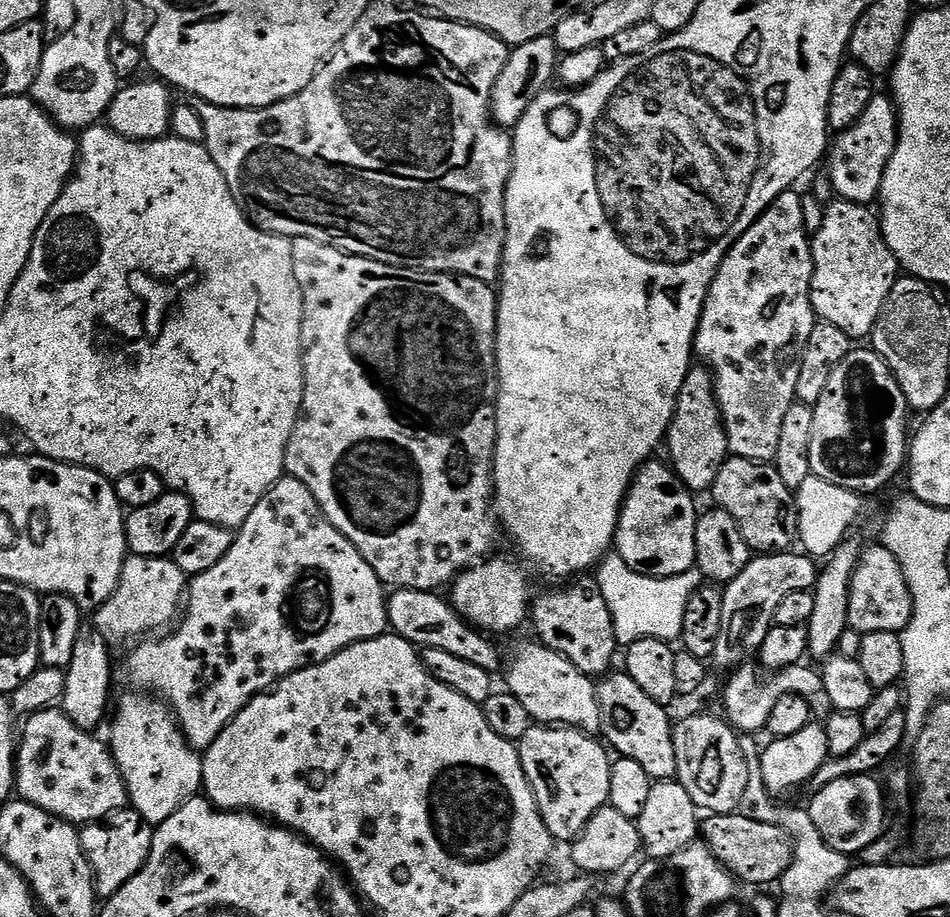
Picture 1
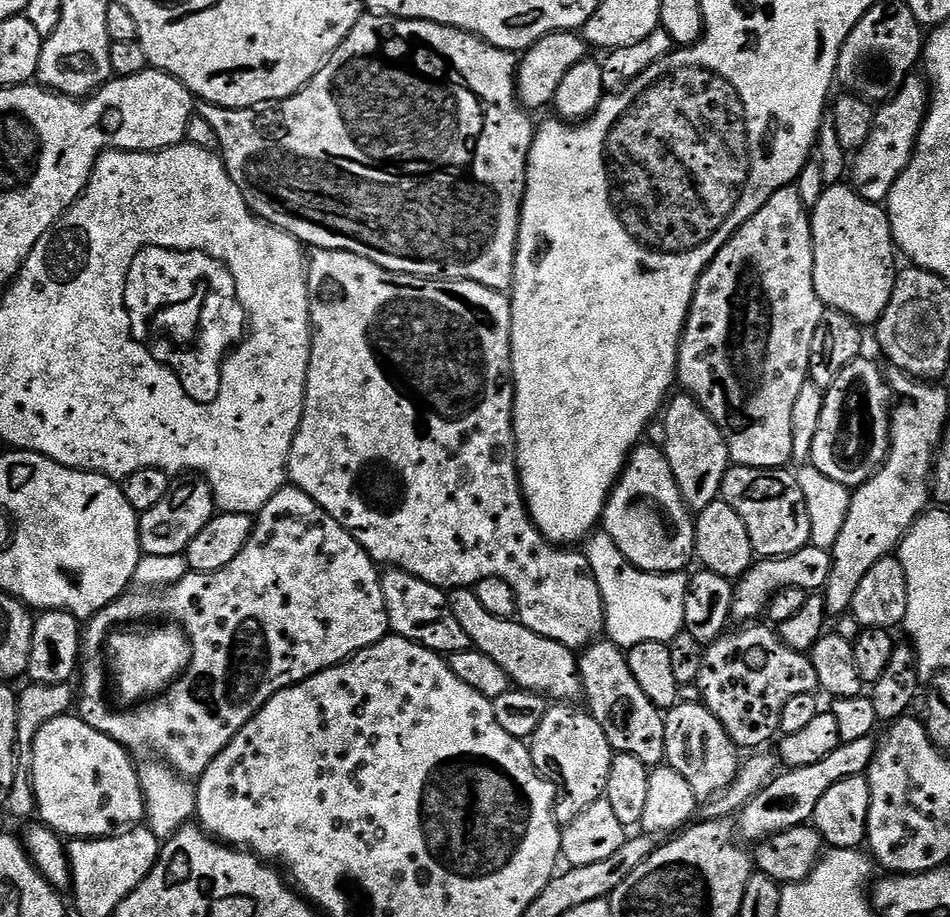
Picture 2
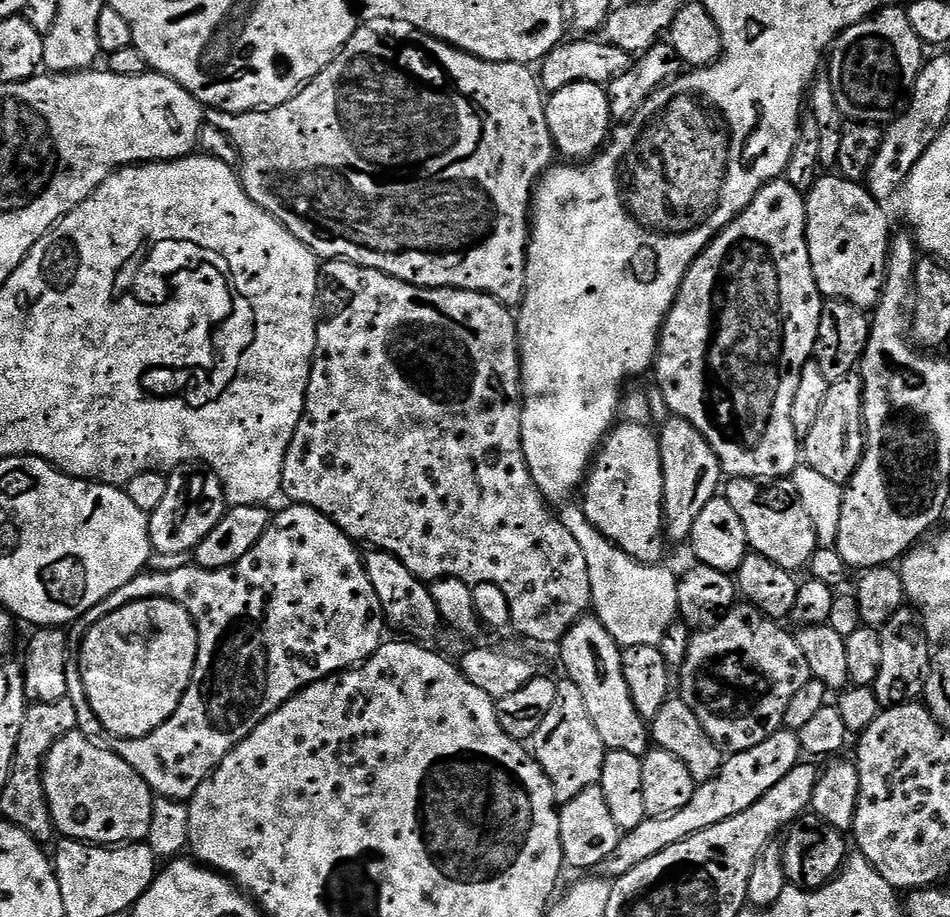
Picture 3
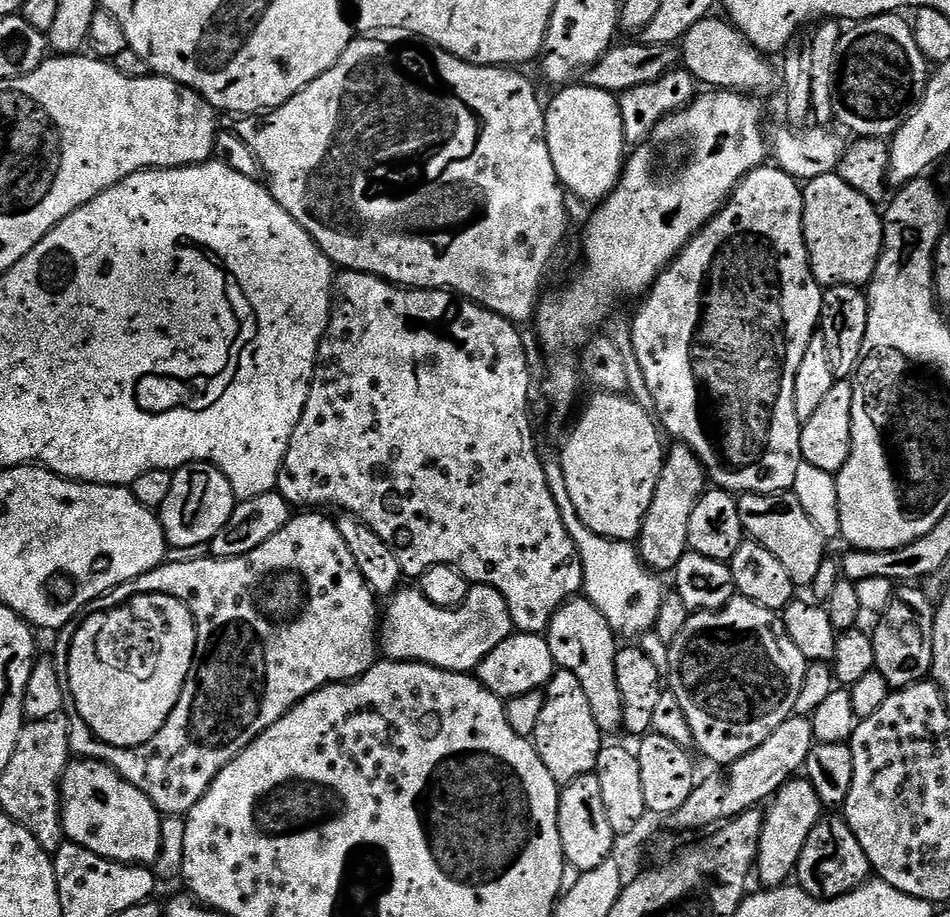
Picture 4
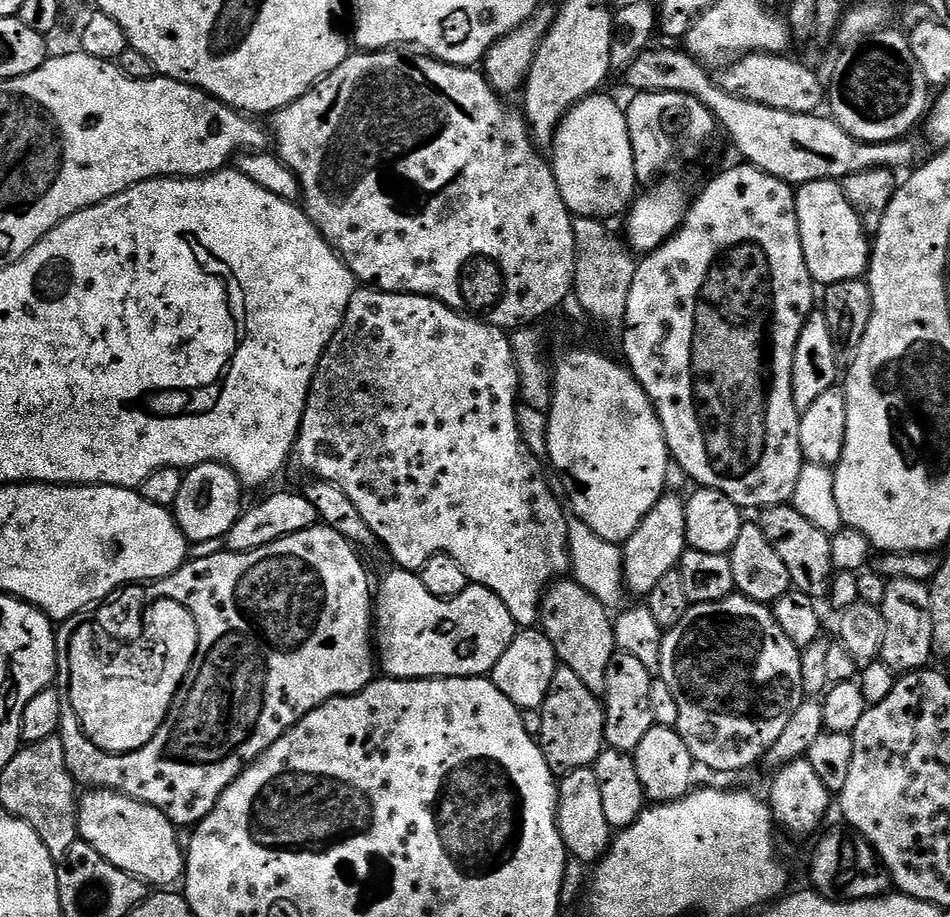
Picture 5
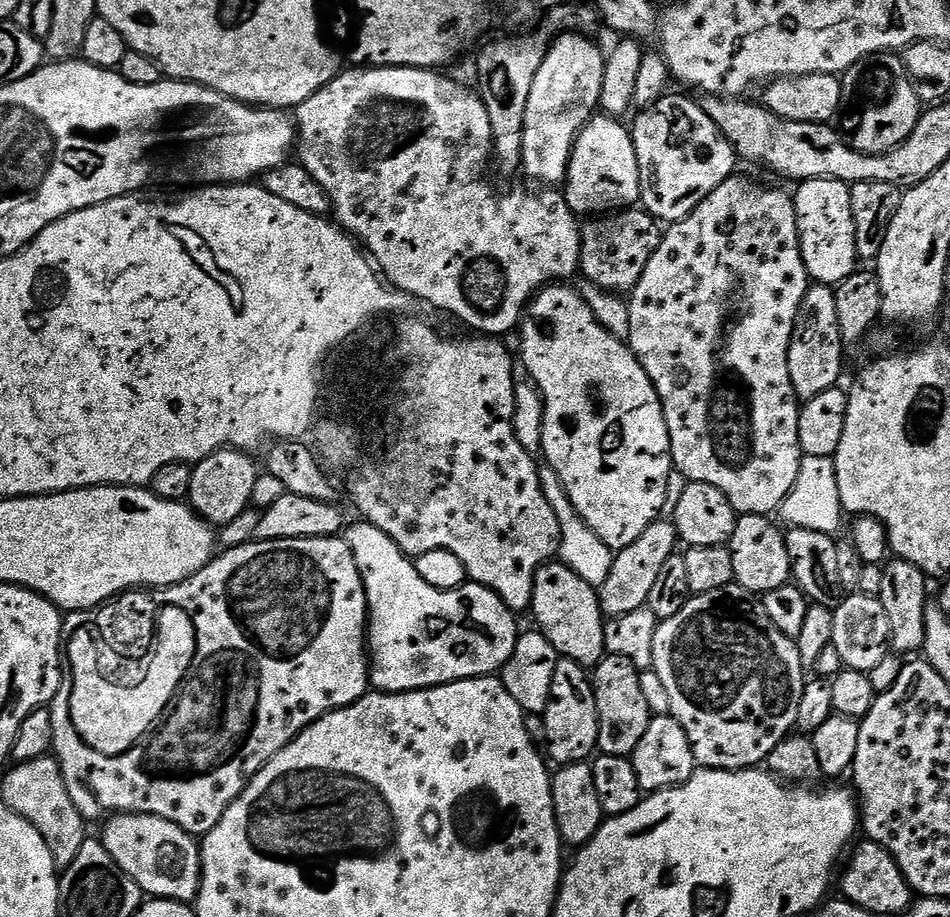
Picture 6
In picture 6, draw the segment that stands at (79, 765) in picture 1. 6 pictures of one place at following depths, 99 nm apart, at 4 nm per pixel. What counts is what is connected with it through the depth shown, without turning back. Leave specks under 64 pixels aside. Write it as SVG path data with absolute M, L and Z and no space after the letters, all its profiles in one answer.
M141 812L107 817L102 842L118 866L140 887L141 893L161 900L195 901L200 889L200 844L174 822Z

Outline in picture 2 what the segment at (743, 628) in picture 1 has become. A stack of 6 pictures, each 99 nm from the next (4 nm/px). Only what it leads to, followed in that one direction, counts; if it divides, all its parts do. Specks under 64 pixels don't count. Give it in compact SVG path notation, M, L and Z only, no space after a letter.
M806 547L789 556L760 558L735 581L732 589L732 620L744 626L756 622L765 615L770 598L783 588L823 590L830 576L832 554L827 548Z

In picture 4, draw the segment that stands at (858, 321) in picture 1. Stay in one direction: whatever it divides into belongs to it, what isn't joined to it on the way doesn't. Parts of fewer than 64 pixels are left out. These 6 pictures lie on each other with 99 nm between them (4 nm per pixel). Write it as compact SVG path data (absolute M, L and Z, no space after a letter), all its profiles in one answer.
M835 172L822 174L807 181L802 188L804 194L804 244L808 247L808 261L812 264L814 278L821 286L855 284L864 286L871 281L880 261L880 251L884 248L884 222L881 213L876 213L877 205L867 200L854 186L842 182Z

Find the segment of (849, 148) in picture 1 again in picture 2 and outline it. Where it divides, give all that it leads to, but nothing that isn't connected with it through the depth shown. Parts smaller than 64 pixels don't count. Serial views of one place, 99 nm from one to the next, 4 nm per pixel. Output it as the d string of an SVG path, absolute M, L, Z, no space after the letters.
M909 76L891 100L881 103L875 109L876 124L872 128L870 138L851 157L850 187L871 204L883 205L887 201L894 182L916 151L916 139L920 136L920 127L924 124L930 103L929 89L925 81L920 81L918 76Z

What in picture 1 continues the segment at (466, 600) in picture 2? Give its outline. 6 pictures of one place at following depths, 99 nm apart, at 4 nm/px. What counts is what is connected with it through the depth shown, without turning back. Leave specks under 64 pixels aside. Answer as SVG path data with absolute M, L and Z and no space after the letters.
M533 642L524 644L516 652L518 660L508 672L507 691L524 707L526 714L536 724L551 724L565 728L577 728L589 734L599 733L602 729L602 710L596 697L597 681L593 677L582 674L578 666L574 666L562 654L546 645Z

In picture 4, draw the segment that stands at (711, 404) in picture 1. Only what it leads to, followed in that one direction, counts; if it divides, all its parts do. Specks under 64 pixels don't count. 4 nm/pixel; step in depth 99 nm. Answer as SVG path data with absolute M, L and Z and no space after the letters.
M676 442L671 446L673 448L669 447L664 457L660 481L654 490L650 510L646 514L638 537L640 559L657 574L671 573L681 558L690 551L690 514L694 514L694 506L698 506L710 484L708 469L686 444Z

